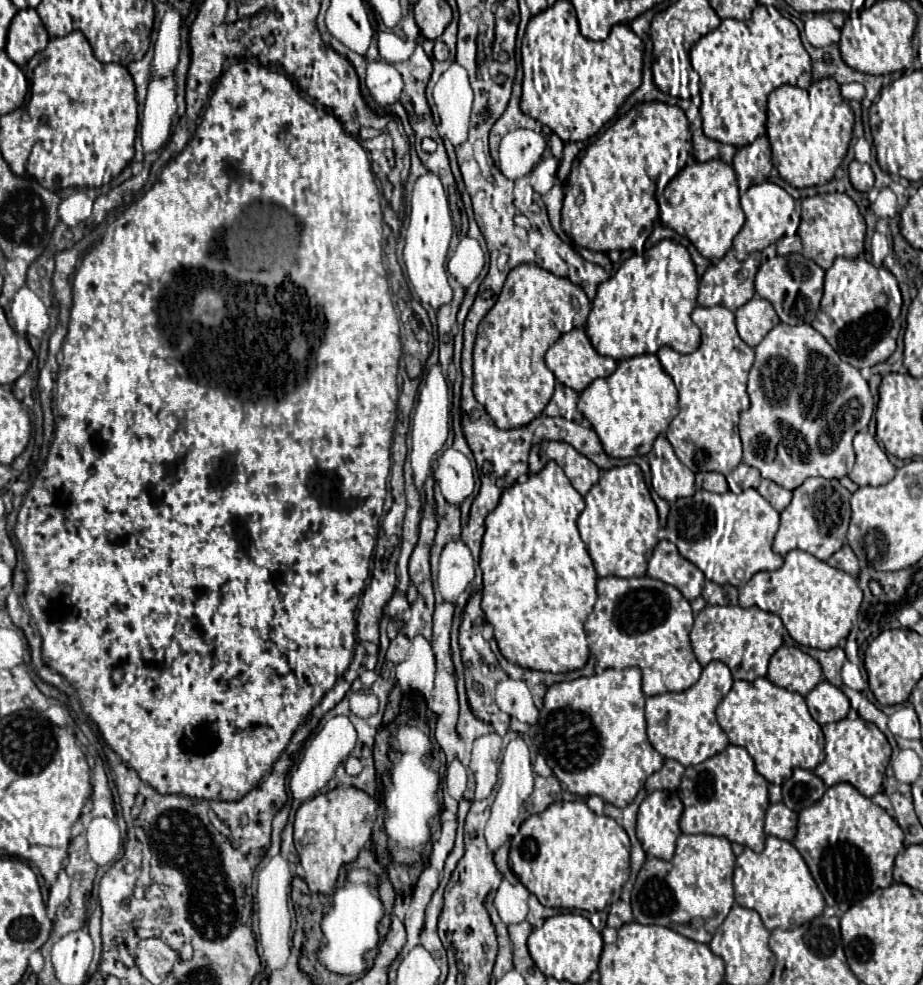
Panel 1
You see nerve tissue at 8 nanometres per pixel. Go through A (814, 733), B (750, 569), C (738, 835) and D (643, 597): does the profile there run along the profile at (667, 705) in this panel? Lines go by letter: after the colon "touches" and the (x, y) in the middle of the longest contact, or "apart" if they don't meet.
A: touches (716, 715)
B: apart
C: touches (708, 757)
D: touches (678, 691)

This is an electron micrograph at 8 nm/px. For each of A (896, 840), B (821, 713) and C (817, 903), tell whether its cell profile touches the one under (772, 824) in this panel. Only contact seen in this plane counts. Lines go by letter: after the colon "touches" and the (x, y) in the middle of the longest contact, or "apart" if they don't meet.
A: touches (796, 828)
B: apart
C: touches (779, 838)

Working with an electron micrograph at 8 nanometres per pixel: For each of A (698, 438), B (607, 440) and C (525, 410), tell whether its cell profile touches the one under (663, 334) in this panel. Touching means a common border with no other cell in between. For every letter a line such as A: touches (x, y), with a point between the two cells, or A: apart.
A: touches (700, 337)
B: touches (637, 355)
C: touches (588, 313)

